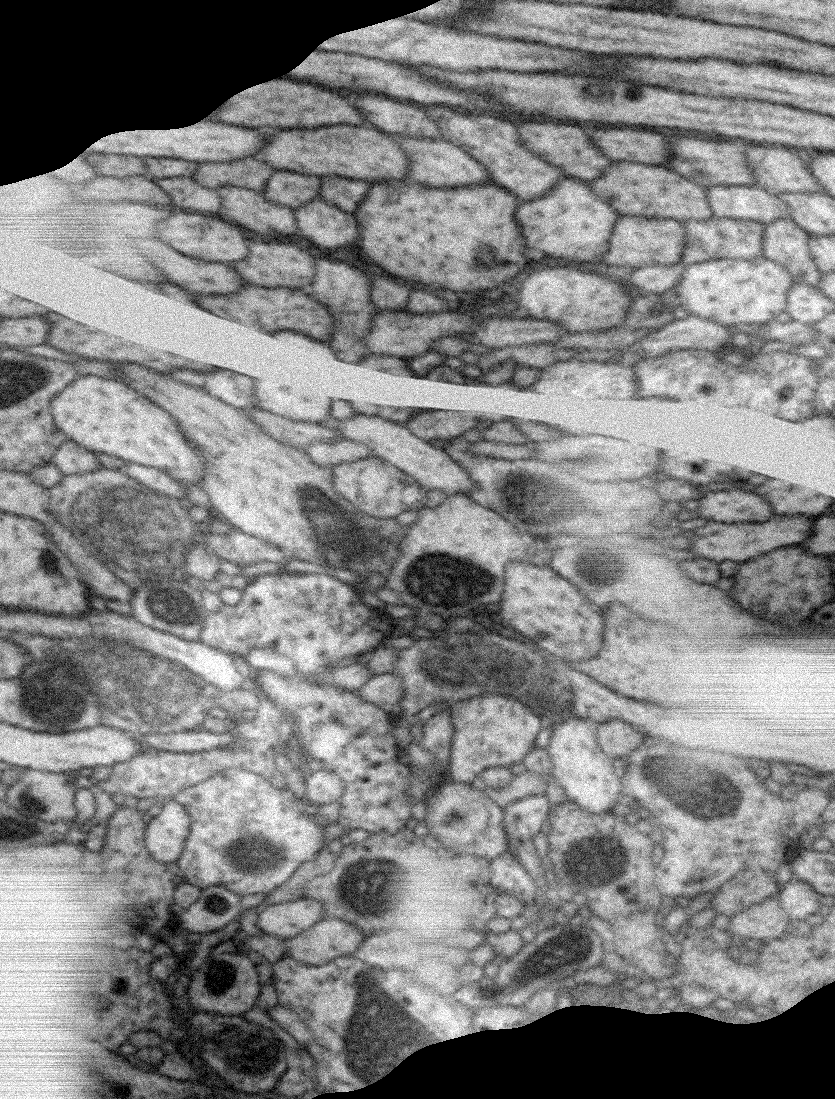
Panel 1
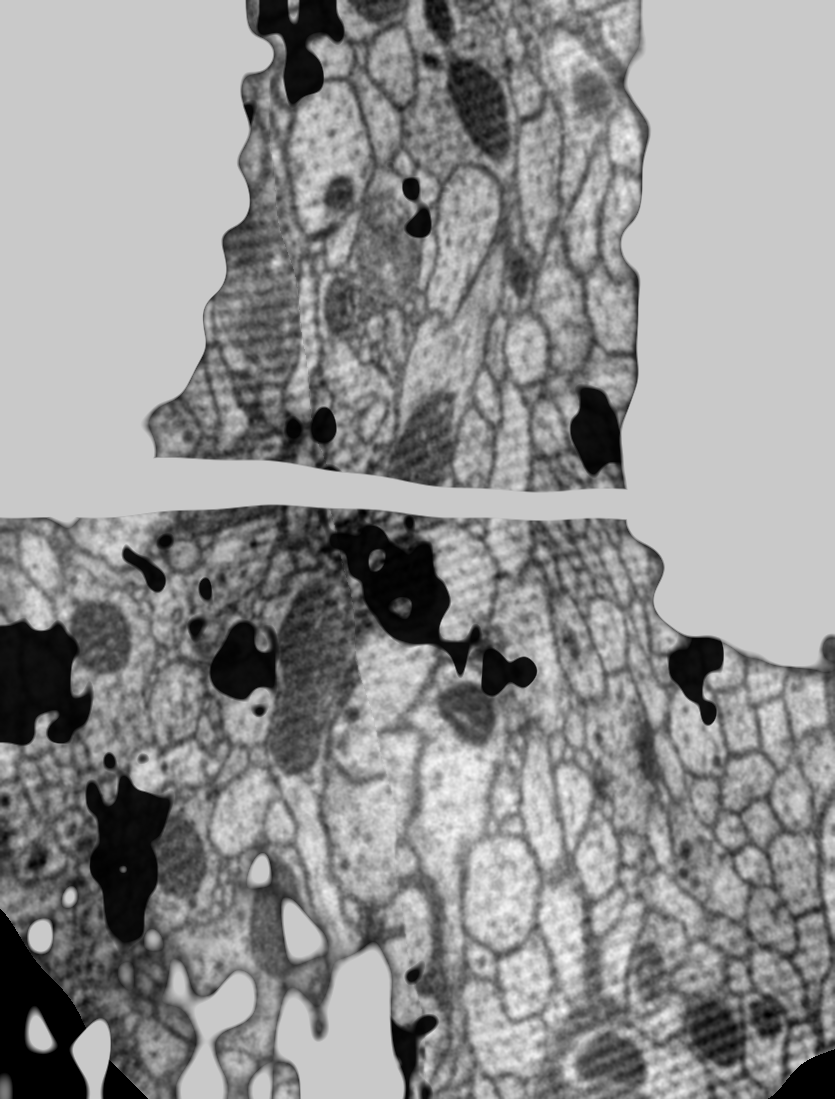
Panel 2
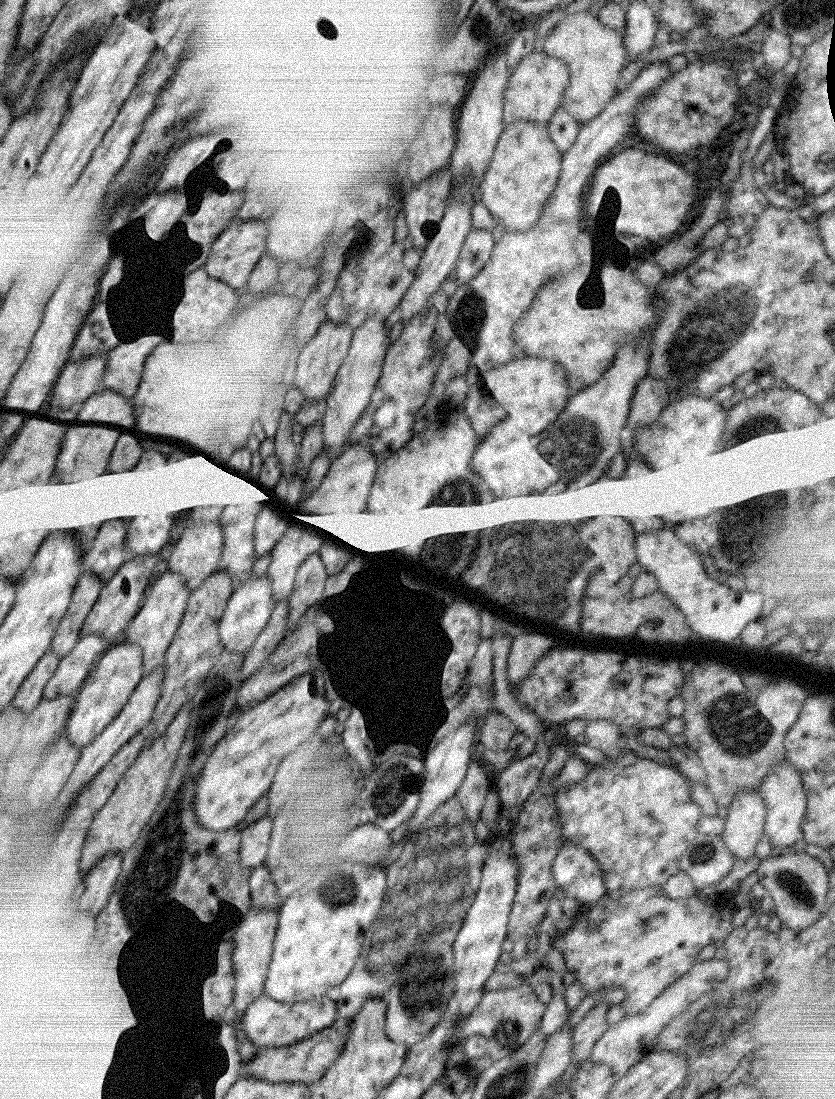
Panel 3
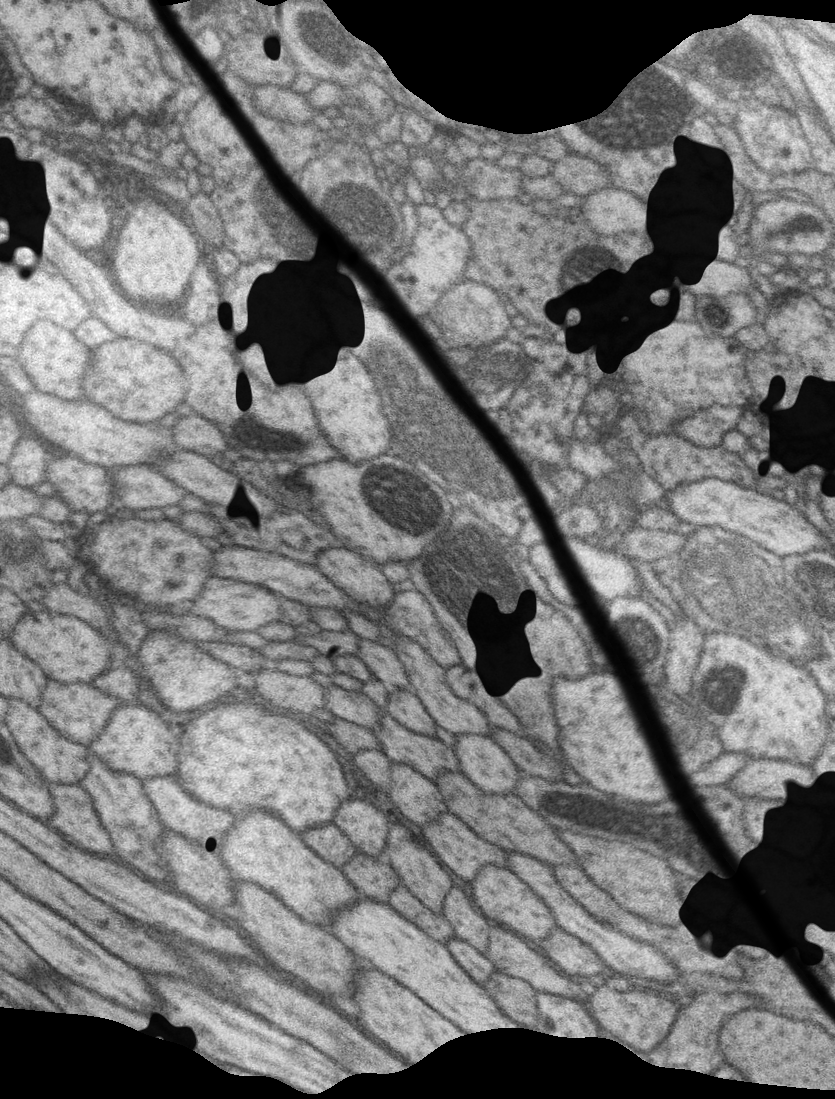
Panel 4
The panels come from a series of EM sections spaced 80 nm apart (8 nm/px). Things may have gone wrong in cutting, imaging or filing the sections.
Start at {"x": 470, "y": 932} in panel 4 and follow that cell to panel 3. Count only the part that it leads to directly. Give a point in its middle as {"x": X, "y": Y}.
{"x": 71, "y": 673}

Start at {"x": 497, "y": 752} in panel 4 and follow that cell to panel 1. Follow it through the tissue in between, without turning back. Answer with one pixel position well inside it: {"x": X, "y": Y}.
{"x": 288, "y": 392}

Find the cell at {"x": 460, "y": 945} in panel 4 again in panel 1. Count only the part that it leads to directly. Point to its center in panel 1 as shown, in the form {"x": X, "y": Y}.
{"x": 169, "y": 168}

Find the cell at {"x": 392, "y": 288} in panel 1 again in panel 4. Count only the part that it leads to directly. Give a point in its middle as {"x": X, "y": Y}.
{"x": 377, "y": 766}

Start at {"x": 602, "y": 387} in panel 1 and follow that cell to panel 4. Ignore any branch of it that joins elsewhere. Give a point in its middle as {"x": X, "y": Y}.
{"x": 242, "y": 607}

